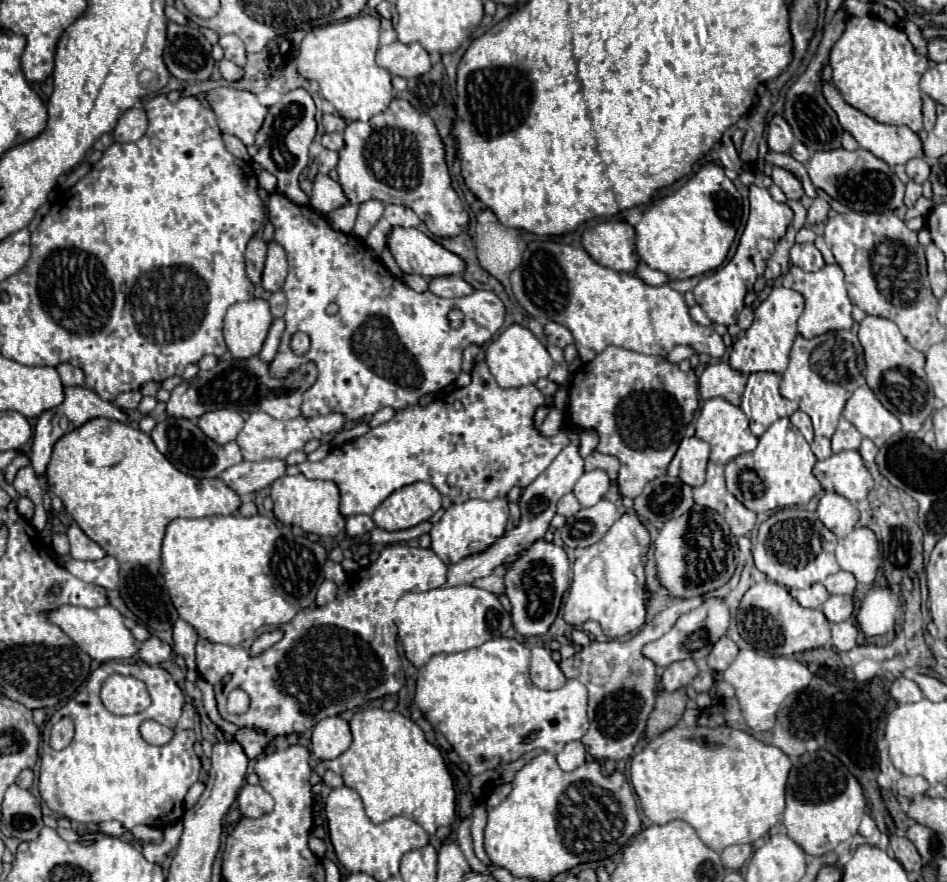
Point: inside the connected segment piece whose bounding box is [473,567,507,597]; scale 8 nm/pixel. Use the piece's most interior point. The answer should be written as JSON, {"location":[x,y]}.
{"location":[494,583]}

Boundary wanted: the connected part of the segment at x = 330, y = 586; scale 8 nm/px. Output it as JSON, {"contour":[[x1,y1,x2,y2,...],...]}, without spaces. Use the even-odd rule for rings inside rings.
{"contour":[[323,581,319,591,317,591,317,605,327,605,329,601,335,599,335,593,337,593,337,585,333,581]]}

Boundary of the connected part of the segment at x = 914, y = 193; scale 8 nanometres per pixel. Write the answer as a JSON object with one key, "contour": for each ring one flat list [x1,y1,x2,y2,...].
{"contour":[[909,181,907,183,907,191,905,191,905,205,913,207,919,197,921,197,921,185,915,183,915,181]]}

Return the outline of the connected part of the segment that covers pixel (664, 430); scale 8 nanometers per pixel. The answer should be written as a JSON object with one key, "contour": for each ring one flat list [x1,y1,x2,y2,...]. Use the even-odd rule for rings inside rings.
{"contour":[[607,347,591,363,579,367,569,383,569,405,565,411,565,425,571,429,589,429,599,435,597,451,605,455,615,455,621,463,617,485,623,497,639,497,643,487,665,475,667,465,671,463,687,425,691,423,699,407,697,397,697,377,695,371,681,371,675,363,669,363,663,357,635,353,623,347]]}

